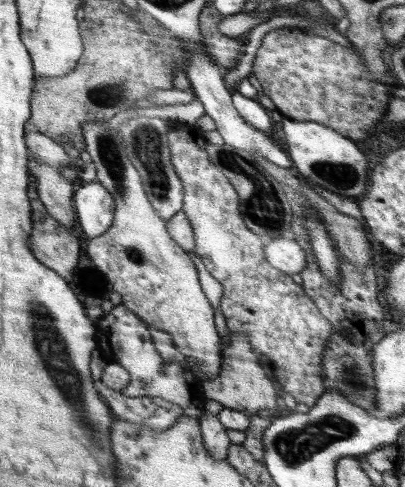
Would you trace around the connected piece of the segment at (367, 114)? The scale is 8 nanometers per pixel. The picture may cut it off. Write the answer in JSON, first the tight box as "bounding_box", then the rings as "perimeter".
{"bounding_box":[251,27,388,141],"perimeter":[[[298,27],[269,30],[261,44],[252,61],[251,73],[260,82],[264,98],[268,96],[276,104],[272,107],[284,117],[321,123],[355,141],[376,133],[376,124],[386,114],[388,90],[384,80],[374,80],[354,50]]]}

